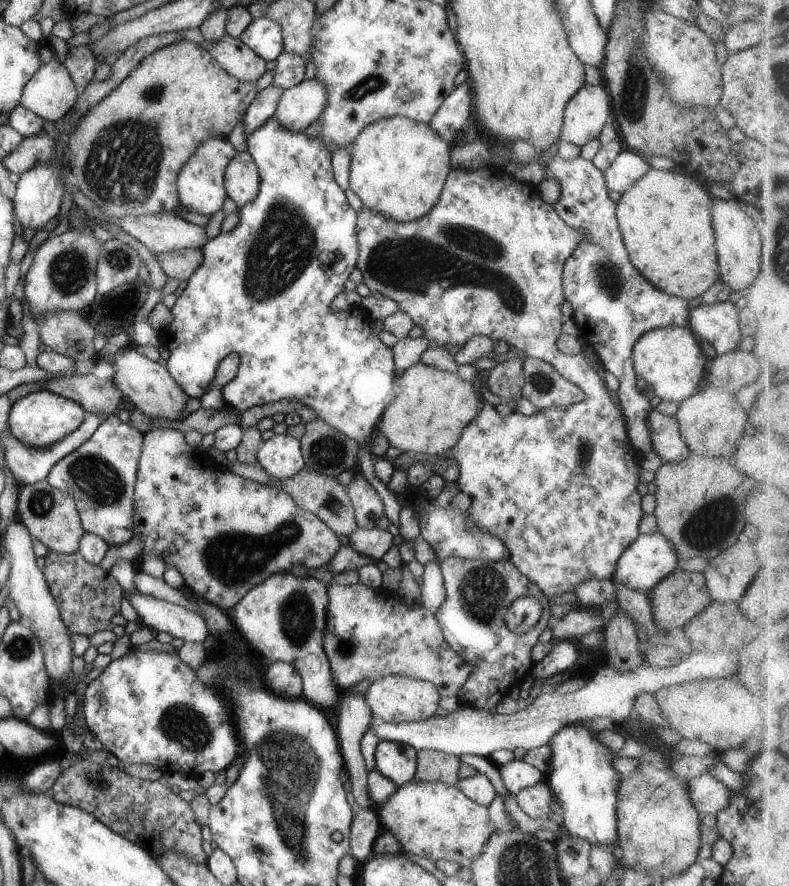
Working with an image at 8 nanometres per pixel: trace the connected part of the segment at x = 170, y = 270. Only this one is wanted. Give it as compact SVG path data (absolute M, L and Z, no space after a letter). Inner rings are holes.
M196 245L184 246L177 251L160 253L155 256L155 259L167 278L176 278L179 281L188 280L204 260L201 249L198 249Z

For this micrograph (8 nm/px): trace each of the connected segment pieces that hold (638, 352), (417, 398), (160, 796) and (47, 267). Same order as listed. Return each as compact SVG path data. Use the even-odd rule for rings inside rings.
M688 326L662 327L645 332L636 341L631 355L639 384L642 388L647 387L651 394L655 394L661 400L673 400L680 403L699 390L699 386L704 382L707 356L702 353L699 340Z
M421 360L416 364L413 364L410 368L407 368L404 372L395 378L395 388L398 390L396 393L395 401L392 404L387 406L387 409L384 410L382 416L380 417L379 423L377 424L376 430L384 435L384 438L389 442L389 446L394 446L394 448L398 448L398 450L402 450L402 452L420 452L420 454L430 454L430 456L434 455L442 455L446 451L449 451L452 446L454 446L459 440L460 435L463 433L464 427L473 420L474 417L479 413L479 408L482 406L484 400L481 398L481 394L479 390L476 389L476 386L470 384L468 381L461 379L458 376L458 373L449 373L431 366L424 364Z
M82 760L64 768L50 792L57 803L77 806L93 814L115 833L146 849L153 857L166 851L178 851L196 864L207 862L202 849L202 826L195 819L190 803L174 794L164 780L139 779L116 767Z
M90 229L66 232L48 238L38 248L32 265L25 275L23 301L31 307L32 318L40 319L49 312L78 311L96 300L97 267L99 248L102 243L96 240Z

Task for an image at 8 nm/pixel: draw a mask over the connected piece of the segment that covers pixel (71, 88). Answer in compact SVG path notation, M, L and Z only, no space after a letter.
M55 58L34 73L24 85L22 105L43 120L54 122L65 118L67 112L76 104L79 94L68 69Z

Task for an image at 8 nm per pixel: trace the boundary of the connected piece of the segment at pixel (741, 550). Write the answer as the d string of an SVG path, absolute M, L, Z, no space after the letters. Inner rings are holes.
M736 541L716 558L710 559L702 572L706 579L710 598L721 603L737 603L744 596L748 585L762 567L763 564L758 564L758 560L754 556L754 546L748 542L740 544Z

